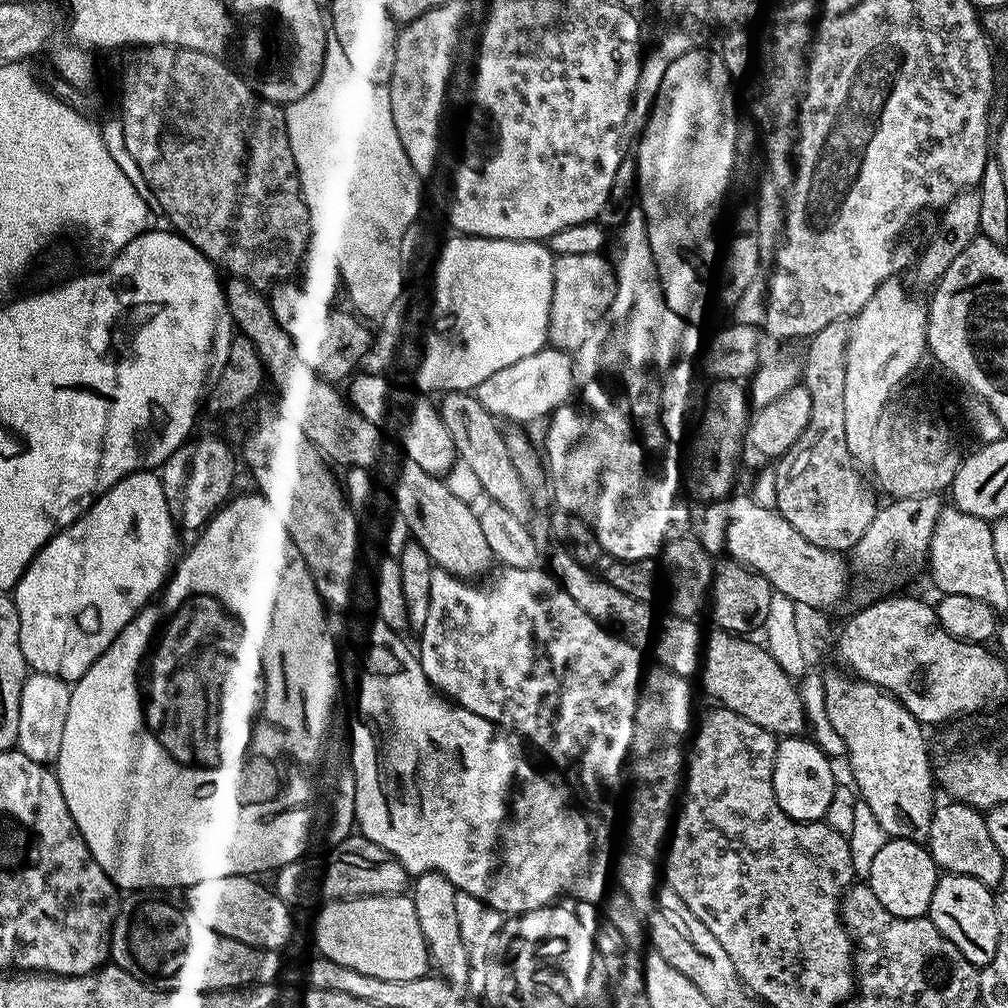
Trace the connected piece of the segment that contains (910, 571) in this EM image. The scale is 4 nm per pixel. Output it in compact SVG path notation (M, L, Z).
M939 495L902 496L889 499L888 505L877 507L870 530L862 534L860 541L852 547L850 564L860 576L865 576L876 588L900 590L911 576L925 567L928 559L930 538L940 517L942 501Z

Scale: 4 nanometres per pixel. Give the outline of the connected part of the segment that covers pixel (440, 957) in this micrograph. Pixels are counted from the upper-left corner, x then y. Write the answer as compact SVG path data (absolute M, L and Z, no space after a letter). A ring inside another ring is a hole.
M424 872L410 884L414 911L418 914L418 926L422 926L422 938L426 938L432 968L448 984L464 986L474 972L474 965L470 958L466 958L466 946L462 942L462 934L458 931L458 913L454 906L456 894L456 887L437 872Z

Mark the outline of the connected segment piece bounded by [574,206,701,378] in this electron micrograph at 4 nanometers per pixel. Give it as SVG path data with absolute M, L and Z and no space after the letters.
M637 207L627 209L618 231L620 233L616 236L616 256L614 255L616 293L614 302L606 313L606 326L596 328L594 334L590 334L590 338L586 338L583 346L574 353L574 367L584 378L600 378L603 377L603 372L620 372L623 368L667 370L677 360L695 357L696 343L700 340L701 329L674 314L666 302L662 286L656 279L656 263L648 251L648 223Z

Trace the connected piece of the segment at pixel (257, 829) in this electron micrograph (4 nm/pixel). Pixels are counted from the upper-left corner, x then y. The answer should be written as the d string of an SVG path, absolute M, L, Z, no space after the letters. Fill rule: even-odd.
M259 494L252 496L233 495L225 503L224 507L212 515L211 520L204 525L200 536L192 544L192 549L188 553L185 551L179 557L178 563L173 567L162 591L147 604L114 638L114 642L104 653L82 674L82 678L71 685L70 710L66 714L66 730L62 730L62 750L58 754L54 771L58 782L62 786L62 798L66 798L66 806L98 866L112 879L113 884L120 890L160 890L156 888L177 888L183 890L194 886L194 882L206 882L206 878L226 878L227 876L251 876L255 877L256 872L271 873L277 868L286 866L295 860L304 860L307 852L311 850L312 844L319 840L328 839L329 845L341 844L350 835L354 828L356 819L356 779L352 777L352 765L349 753L346 751L346 740L336 732L328 732L332 728L332 707L336 704L336 699L342 696L342 664L338 659L338 644L328 633L328 620L324 617L326 605L321 600L318 590L314 586L314 578L302 558L298 554L298 546L286 534L286 526L282 526L282 521L278 519L278 514L270 507L270 502Z

